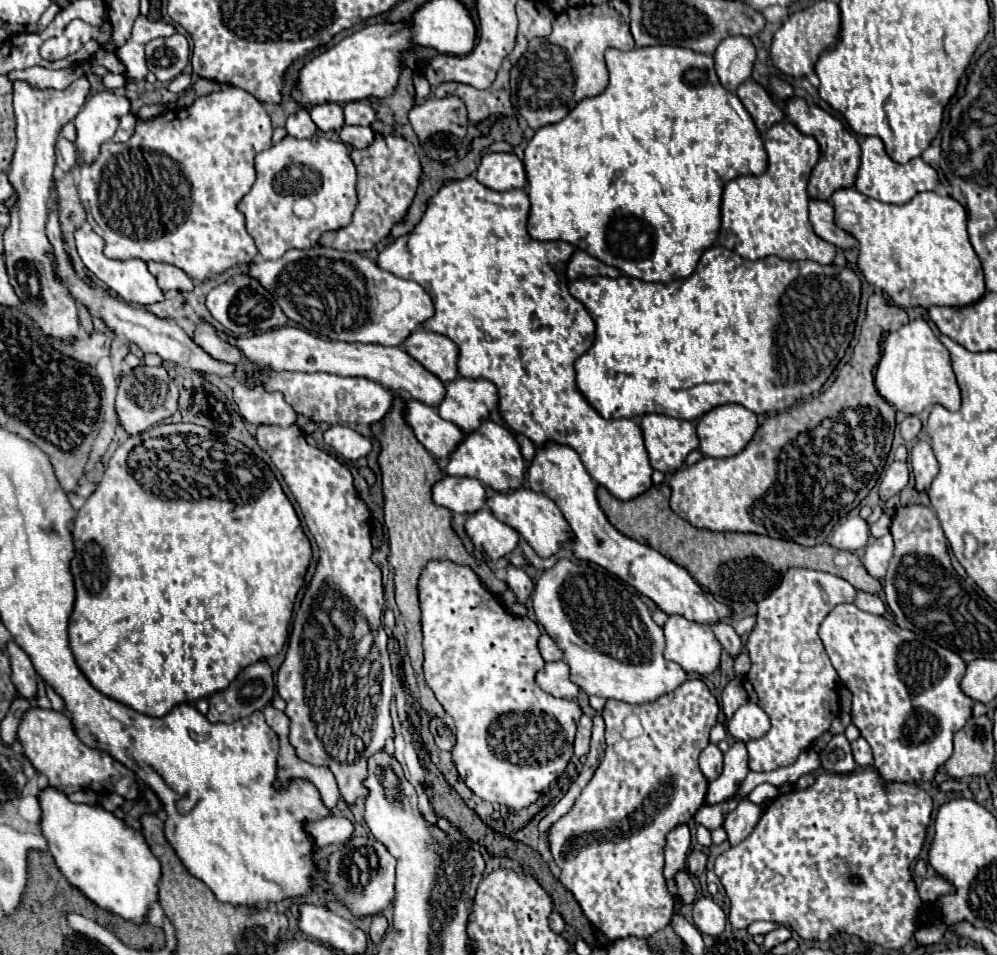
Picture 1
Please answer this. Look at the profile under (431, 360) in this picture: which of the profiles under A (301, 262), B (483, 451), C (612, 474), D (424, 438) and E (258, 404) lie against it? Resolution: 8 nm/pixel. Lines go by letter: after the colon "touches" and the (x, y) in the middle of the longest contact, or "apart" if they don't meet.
A: touches (410, 334)
B: apart
C: touches (450, 340)
D: apart
E: apart

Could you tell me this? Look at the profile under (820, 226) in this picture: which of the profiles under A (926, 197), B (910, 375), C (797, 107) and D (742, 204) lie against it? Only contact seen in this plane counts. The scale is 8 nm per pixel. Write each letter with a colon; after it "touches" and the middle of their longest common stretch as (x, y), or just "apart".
A: touches (840, 227)
B: apart
C: touches (820, 199)
D: touches (815, 232)

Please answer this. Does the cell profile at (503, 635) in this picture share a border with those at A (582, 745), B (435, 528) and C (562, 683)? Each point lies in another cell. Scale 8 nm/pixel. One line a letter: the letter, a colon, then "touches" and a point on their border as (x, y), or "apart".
A: touches (575, 734)
B: touches (421, 623)
C: touches (544, 690)

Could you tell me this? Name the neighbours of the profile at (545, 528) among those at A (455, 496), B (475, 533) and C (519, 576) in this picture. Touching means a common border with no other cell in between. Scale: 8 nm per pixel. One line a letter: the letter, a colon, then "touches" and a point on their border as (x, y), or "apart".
A: touches (486, 496)
B: touches (502, 521)
C: apart

